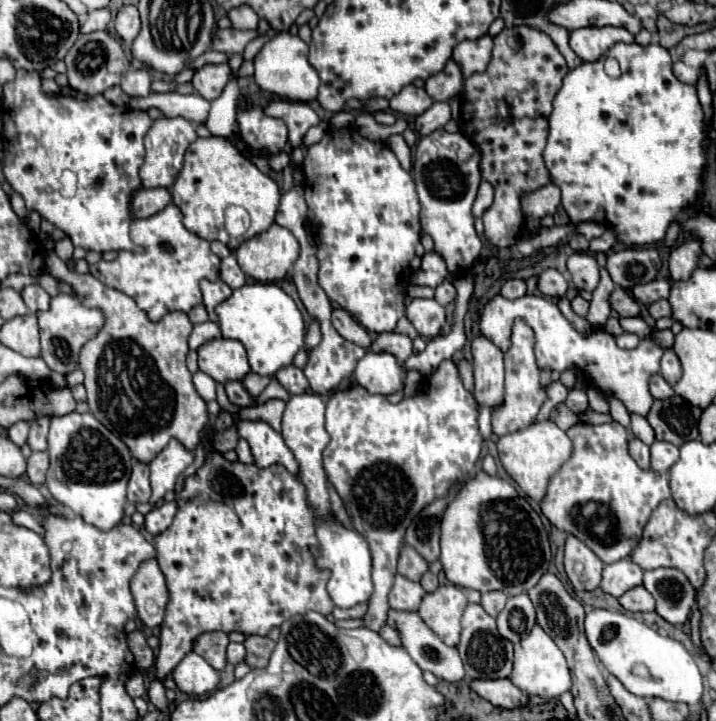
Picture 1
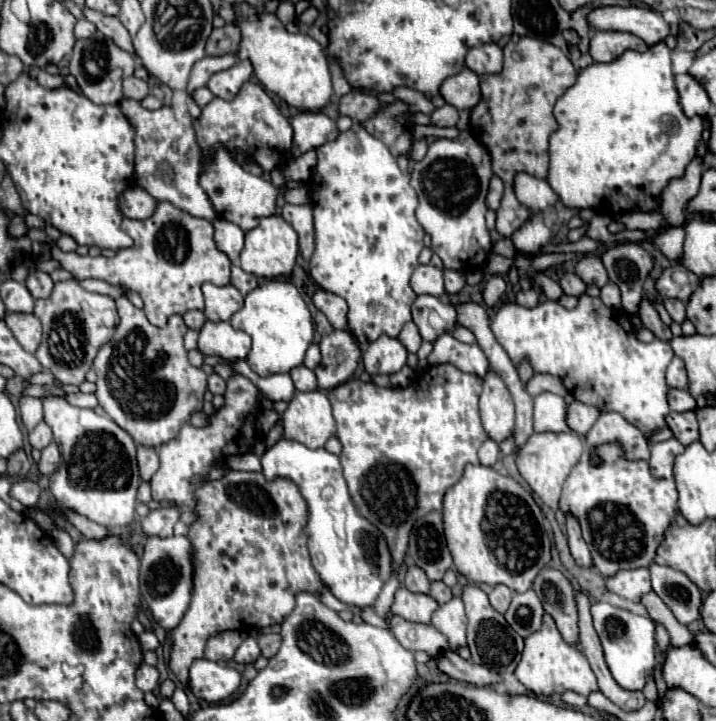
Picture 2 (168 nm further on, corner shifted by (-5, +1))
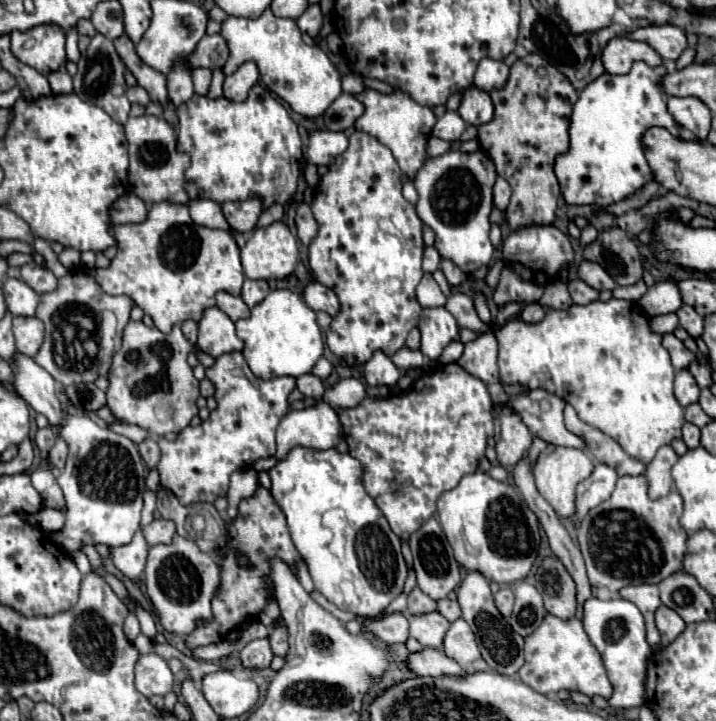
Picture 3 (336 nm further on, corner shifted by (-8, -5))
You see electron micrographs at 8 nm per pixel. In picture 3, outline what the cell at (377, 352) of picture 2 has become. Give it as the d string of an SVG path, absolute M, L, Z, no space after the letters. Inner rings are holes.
M374 352L374 356L364 366L364 378L368 386L394 386L400 374L402 372L384 352Z

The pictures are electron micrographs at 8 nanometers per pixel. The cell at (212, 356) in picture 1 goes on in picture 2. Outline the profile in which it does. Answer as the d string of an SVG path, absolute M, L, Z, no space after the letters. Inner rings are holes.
M207 320L199 332L199 350L205 356L219 356L225 362L245 360L251 350L251 338L235 330L229 322L211 322Z

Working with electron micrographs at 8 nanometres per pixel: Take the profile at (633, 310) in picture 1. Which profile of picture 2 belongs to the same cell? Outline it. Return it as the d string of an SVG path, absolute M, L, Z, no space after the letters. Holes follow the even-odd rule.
M645 298L641 300L637 316L641 318L641 324L643 324L645 328L649 328L649 330L659 338L659 340L669 340L669 338L673 336L671 330L669 330L669 326L665 326L665 324L661 322L657 310L653 308L653 304L651 304L649 300L645 300Z

